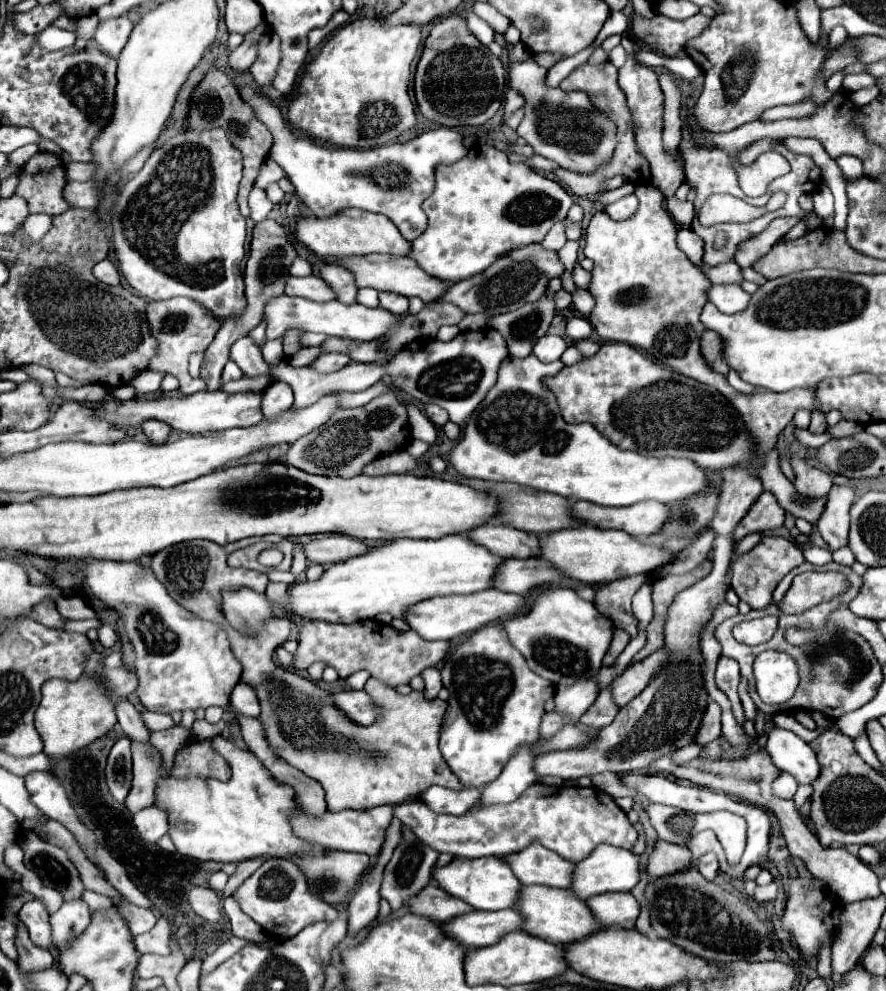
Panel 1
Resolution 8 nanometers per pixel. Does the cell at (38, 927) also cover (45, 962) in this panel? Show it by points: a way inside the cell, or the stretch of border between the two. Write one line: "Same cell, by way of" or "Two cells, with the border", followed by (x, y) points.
Two cells, with the border (17, 913), (24, 927), (27, 927), (34, 945), (44, 949), (51, 949)

